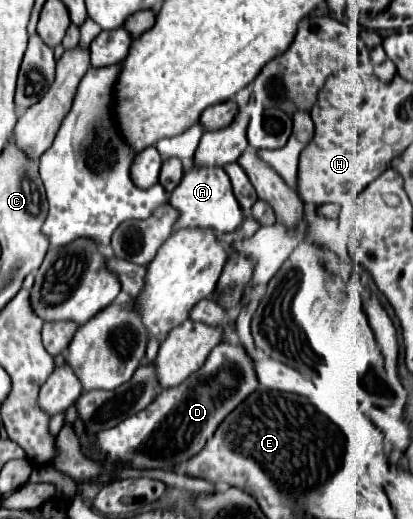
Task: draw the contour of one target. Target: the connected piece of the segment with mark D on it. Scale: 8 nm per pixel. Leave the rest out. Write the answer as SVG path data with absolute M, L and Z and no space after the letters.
M220 342L212 354L206 358L204 366L200 370L196 370L190 378L186 378L186 382L182 382L180 386L174 386L170 390L162 390L156 400L142 410L140 414L134 414L126 420L122 420L118 426L110 428L110 430L102 430L98 434L96 440L96 448L100 448L102 452L106 452L112 460L118 462L126 462L132 468L162 468L162 470L172 470L176 464L188 460L190 456L198 454L208 436L214 434L214 430L218 428L218 424L248 396L256 390L258 386L258 378L254 378L254 360L248 356L248 352L242 348L242 344L236 342Z

